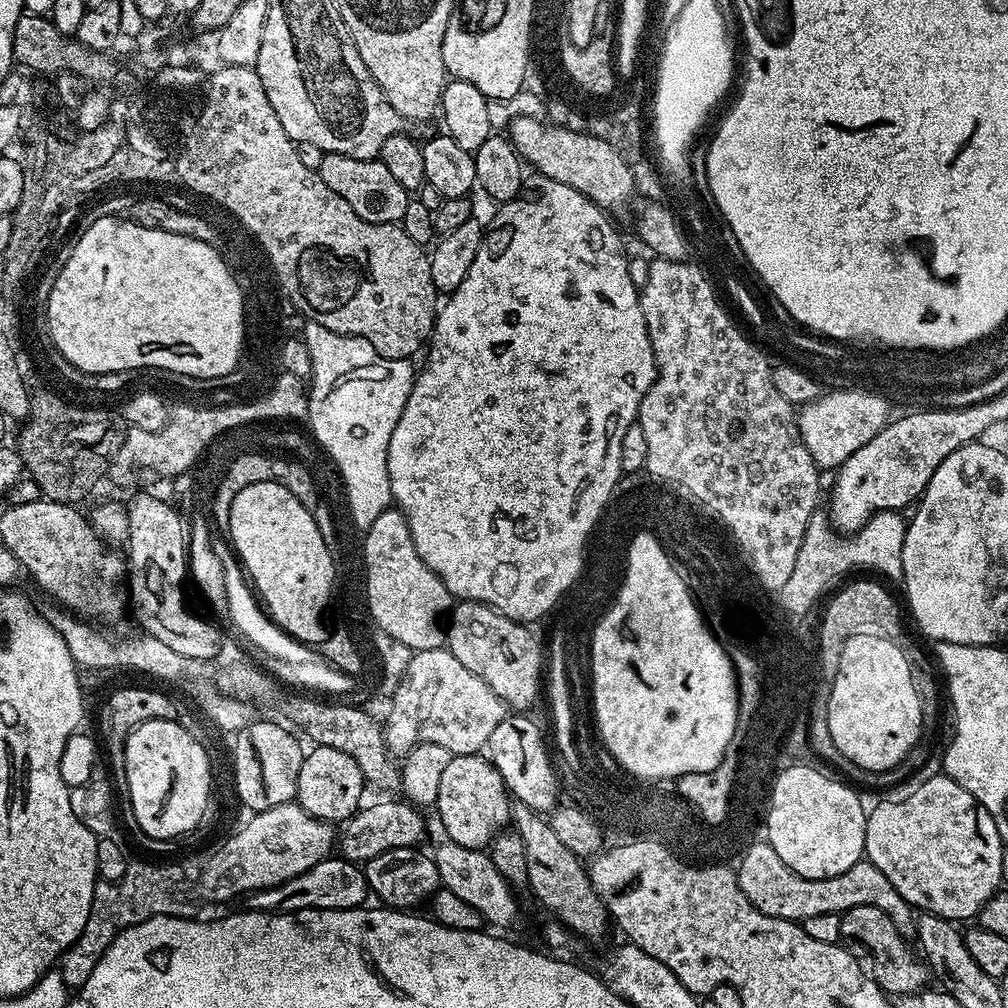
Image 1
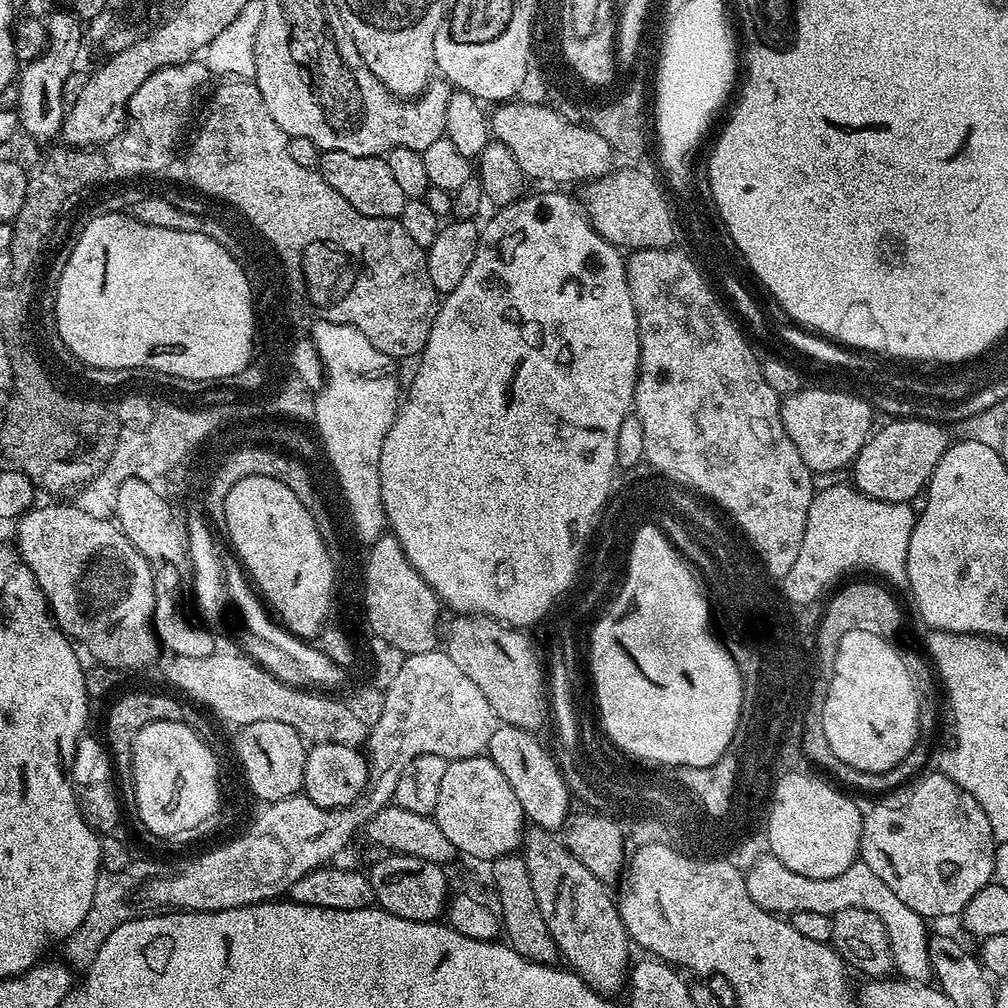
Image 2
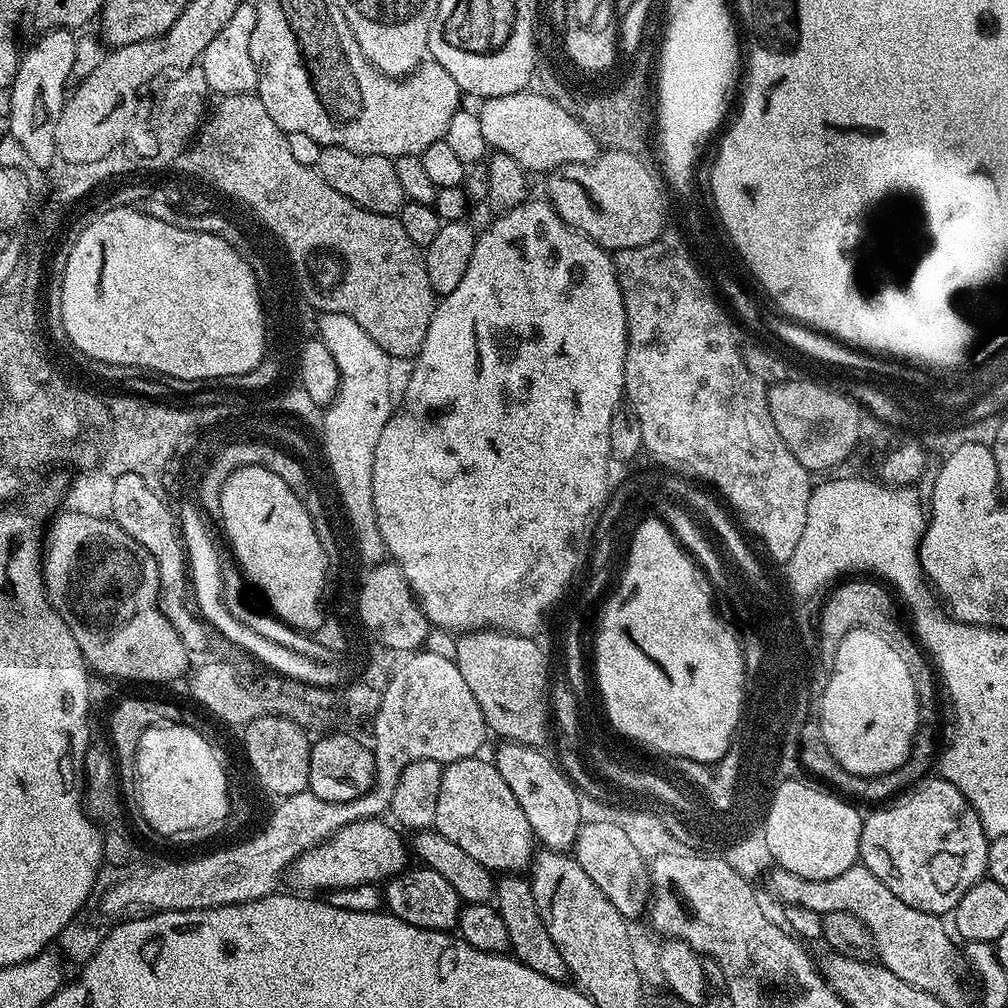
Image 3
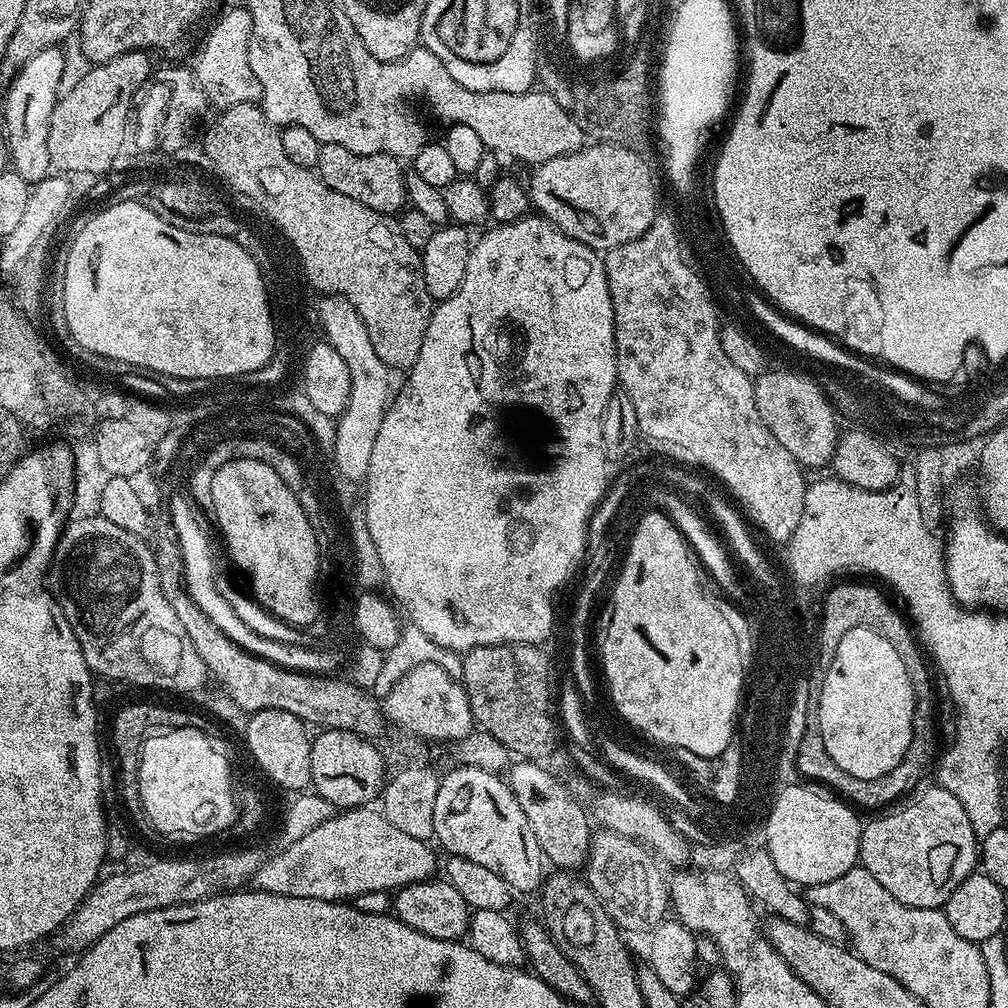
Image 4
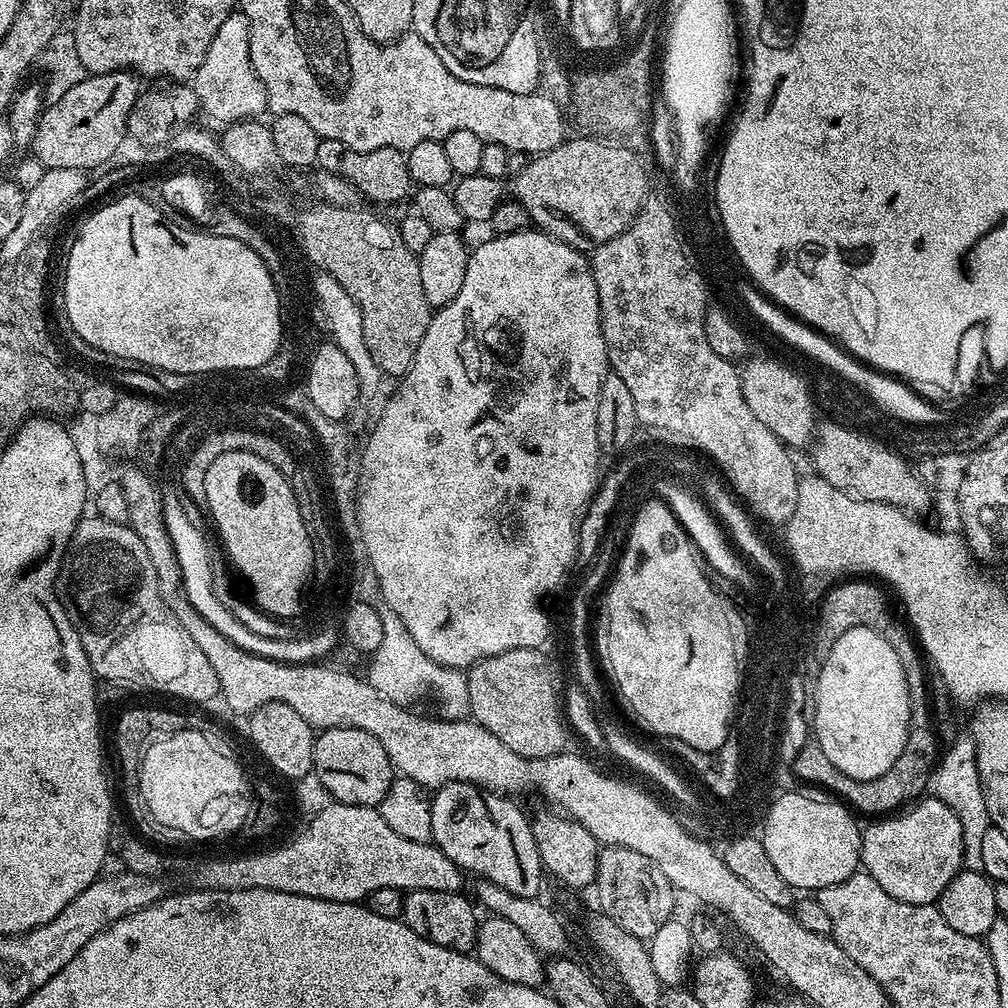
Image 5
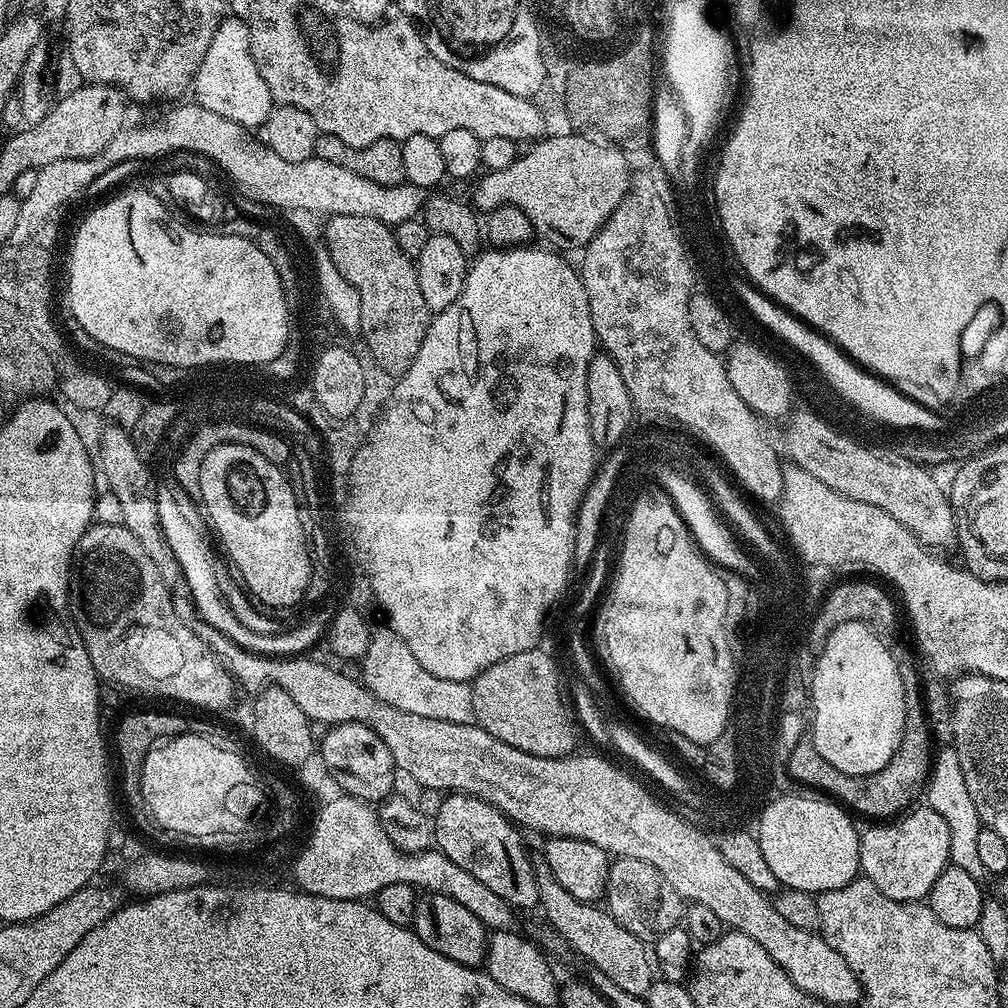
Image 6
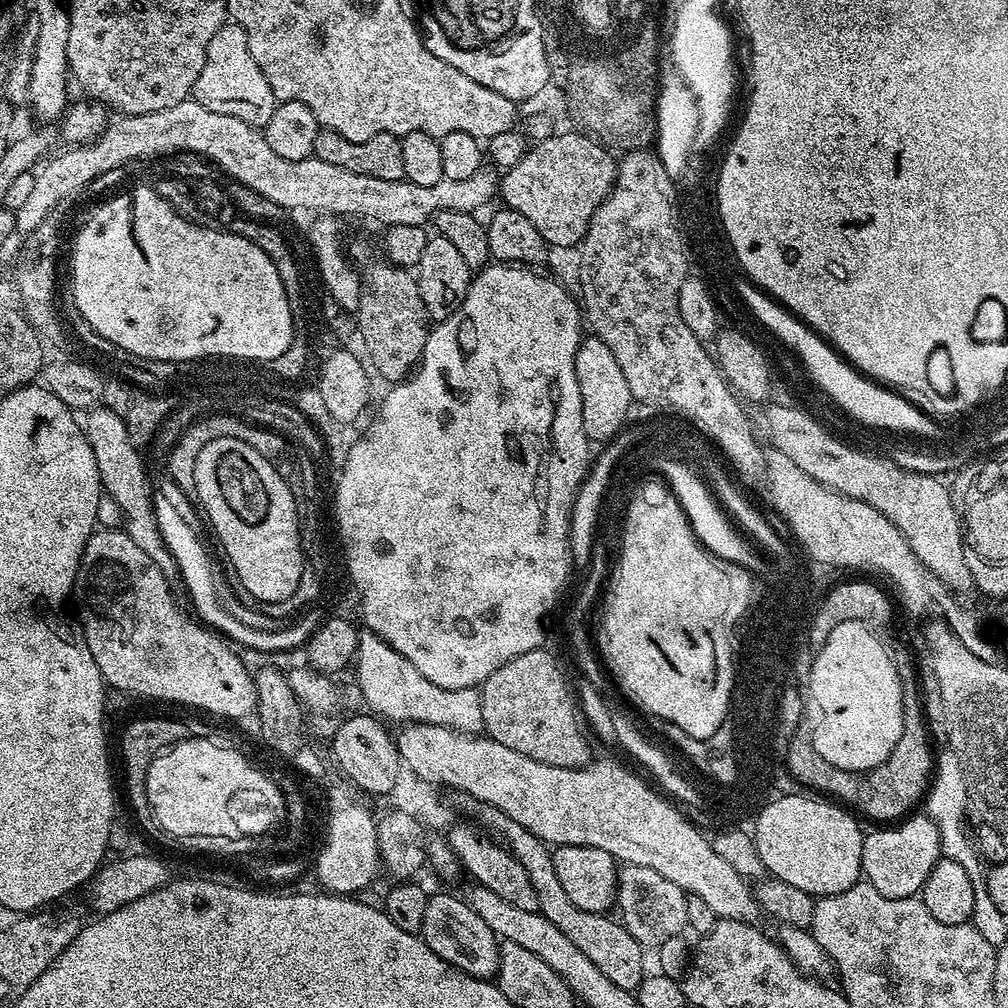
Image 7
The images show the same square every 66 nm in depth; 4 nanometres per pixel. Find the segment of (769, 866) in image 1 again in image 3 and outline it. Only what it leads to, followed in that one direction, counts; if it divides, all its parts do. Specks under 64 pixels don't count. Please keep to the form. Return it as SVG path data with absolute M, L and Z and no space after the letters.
M857 862L844 874L838 874L838 878L825 880L802 878L779 866L773 867L771 874L768 888L781 900L781 905L854 914L854 918L862 921L872 932L875 959L890 970L890 974L898 974L902 982L910 982L910 986L934 994L946 1006L952 1006L963 998L964 992L956 981L958 948L952 945L953 937L950 932L948 937L944 929L945 921L929 912L914 910L914 906L906 906L906 902L902 902L902 898L898 898L898 894L894 894L894 890L890 890L890 886L879 880L866 865Z

